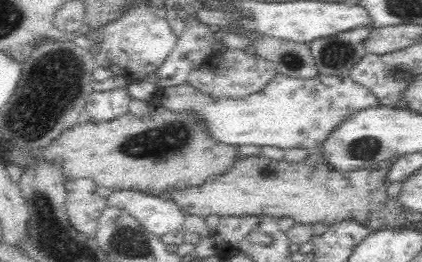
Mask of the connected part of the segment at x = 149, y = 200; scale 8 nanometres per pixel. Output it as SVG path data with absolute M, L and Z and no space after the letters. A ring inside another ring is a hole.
M136 189L112 191L111 194L105 197L105 201L107 207L123 210L138 222L144 230L158 238L180 230L184 220L185 212L170 198L157 197Z

